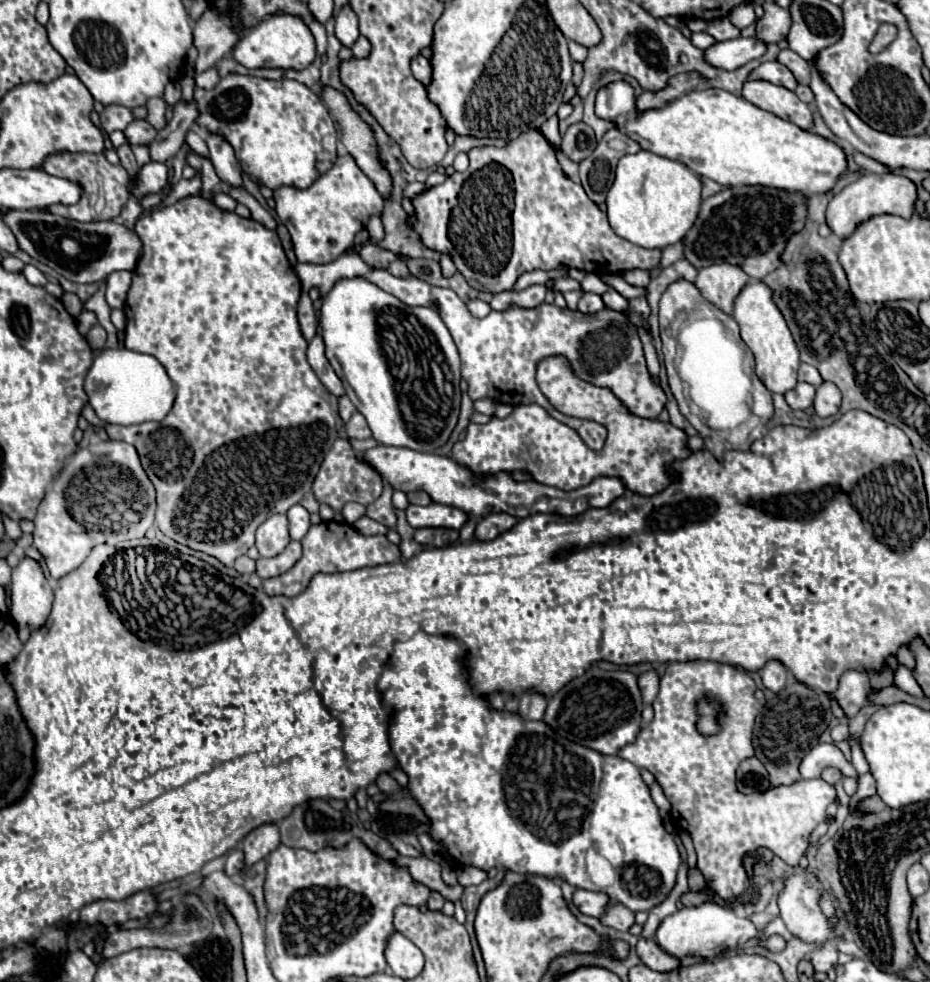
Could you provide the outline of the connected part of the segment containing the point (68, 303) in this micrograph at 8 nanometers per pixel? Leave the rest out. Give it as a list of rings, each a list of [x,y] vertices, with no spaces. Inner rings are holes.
[[[65,293],[61,301],[63,301],[63,305],[65,305],[65,309],[69,311],[71,317],[79,317],[79,313],[83,309],[83,303],[81,303],[81,299],[75,293]]]

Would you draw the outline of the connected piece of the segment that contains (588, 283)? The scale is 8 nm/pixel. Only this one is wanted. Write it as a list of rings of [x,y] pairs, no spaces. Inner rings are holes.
[[[587,273],[585,279],[581,281],[581,289],[583,289],[583,291],[593,291],[593,293],[597,293],[597,295],[603,295],[605,291],[611,289],[611,285],[607,285],[605,281],[601,281],[595,273]]]

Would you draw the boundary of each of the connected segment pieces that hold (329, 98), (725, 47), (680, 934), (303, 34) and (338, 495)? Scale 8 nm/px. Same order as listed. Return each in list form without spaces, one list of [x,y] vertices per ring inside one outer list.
[[[323,87],[323,99],[325,99],[333,119],[341,127],[341,135],[339,135],[341,143],[345,145],[349,155],[355,157],[361,171],[375,183],[379,193],[387,195],[391,189],[391,179],[389,179],[389,173],[383,169],[381,161],[377,159],[371,129],[351,111],[343,93],[339,93],[331,87]]]
[[[749,37],[749,39],[731,39],[731,41],[717,41],[705,51],[705,61],[717,69],[733,71],[743,67],[745,63],[759,59],[765,53],[765,43]]]
[[[703,903],[699,907],[683,907],[677,913],[663,919],[663,923],[659,925],[659,929],[655,933],[655,941],[665,953],[669,953],[677,959],[701,957],[701,959],[709,961],[709,959],[719,957],[725,949],[743,945],[745,941],[749,941],[757,935],[759,935],[759,931],[747,917],[739,917],[733,909],[721,907],[717,903]]]
[[[281,13],[281,17],[265,17],[265,21],[257,25],[257,29],[249,29],[249,33],[245,33],[235,45],[233,57],[247,69],[273,67],[301,71],[315,59],[315,39],[301,17],[285,17],[285,13]]]
[[[341,437],[341,439],[335,441],[331,451],[325,455],[325,459],[321,463],[321,469],[319,469],[319,473],[315,477],[315,483],[313,483],[313,493],[315,493],[315,499],[319,503],[327,503],[333,509],[341,509],[347,501],[357,501],[361,505],[373,503],[383,493],[383,483],[381,483],[379,473],[373,471],[369,465],[365,465],[355,455],[349,441]]]

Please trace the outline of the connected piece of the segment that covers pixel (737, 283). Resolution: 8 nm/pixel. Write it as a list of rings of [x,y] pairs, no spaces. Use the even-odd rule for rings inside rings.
[[[723,263],[723,265],[711,265],[701,269],[695,285],[701,291],[703,299],[717,305],[723,313],[731,315],[733,301],[737,293],[741,293],[741,289],[747,285],[747,281],[749,277],[739,267]]]

